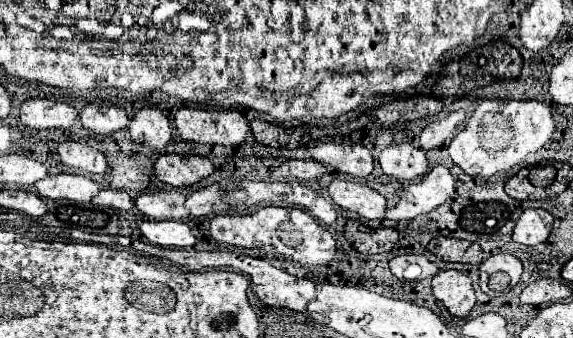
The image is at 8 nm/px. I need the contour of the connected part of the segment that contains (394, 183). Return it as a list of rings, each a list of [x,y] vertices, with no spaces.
[[[420,175],[420,177],[416,177],[416,179],[396,179],[396,177],[388,176],[394,180],[389,180],[386,184],[375,184],[378,186],[375,190],[384,196],[387,201],[387,209],[394,207],[394,205],[400,201],[400,197],[402,197],[404,189],[406,189],[410,183],[418,183],[418,181],[422,181],[422,179],[424,179],[424,175]]]

